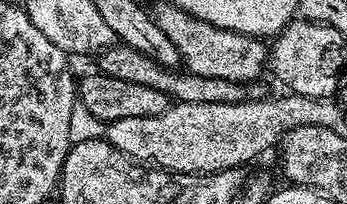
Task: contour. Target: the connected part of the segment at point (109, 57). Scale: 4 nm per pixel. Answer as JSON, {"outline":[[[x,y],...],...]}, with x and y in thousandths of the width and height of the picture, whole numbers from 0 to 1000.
{"outline":[[[334,206],[320,230],[300,235],[294,255],[282,260],[282,294],[280,333],[297,368],[352,382],[360,402],[398,402],[406,422],[441,422],[441,441],[464,441],[464,461],[476,461],[484,495],[493,500],[522,495],[533,510],[545,500],[660,500],[669,510],[712,490],[755,490],[769,461],[769,441],[752,402],[683,407],[666,387],[594,382],[536,343],[478,333],[441,304],[441,284],[406,265],[406,245],[383,245],[369,216]]]}

